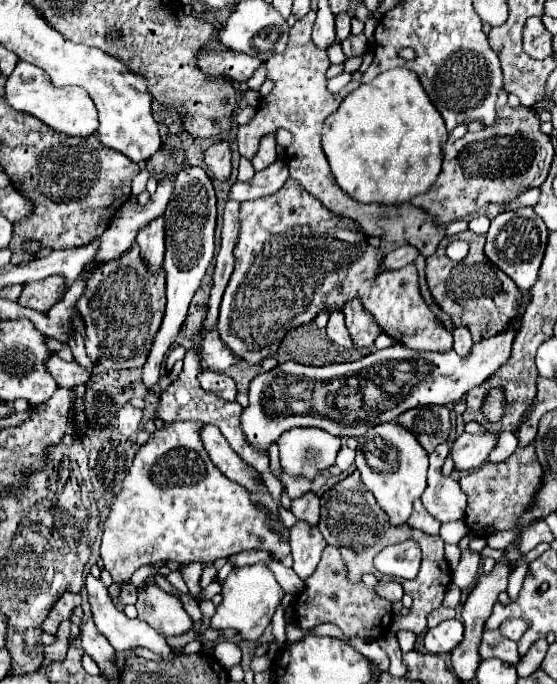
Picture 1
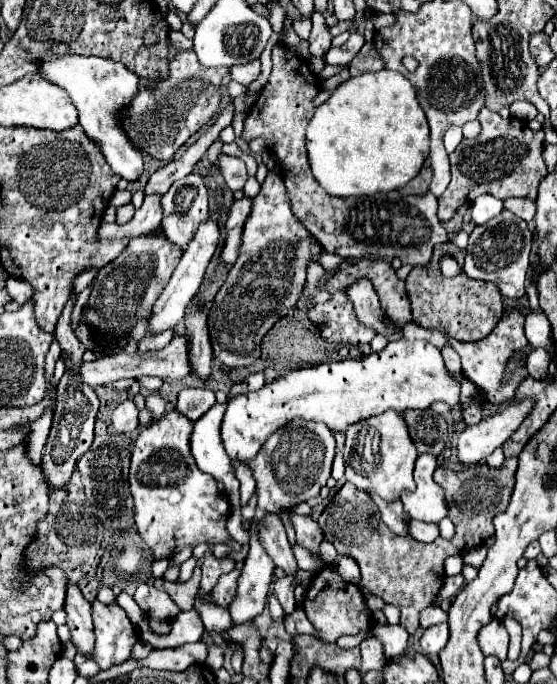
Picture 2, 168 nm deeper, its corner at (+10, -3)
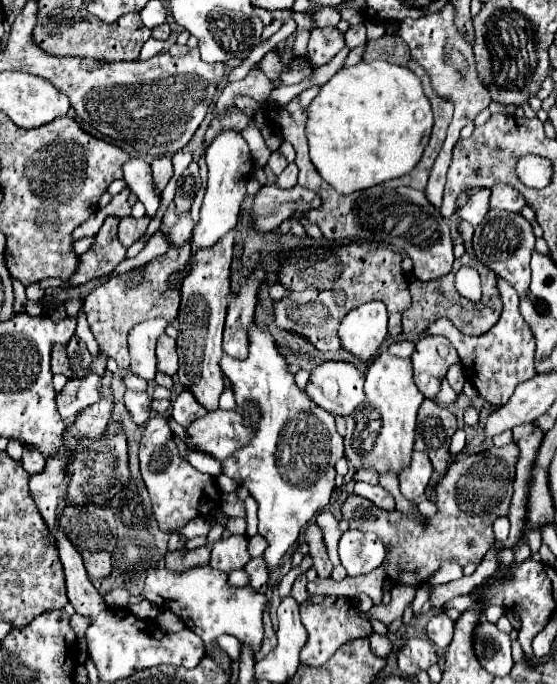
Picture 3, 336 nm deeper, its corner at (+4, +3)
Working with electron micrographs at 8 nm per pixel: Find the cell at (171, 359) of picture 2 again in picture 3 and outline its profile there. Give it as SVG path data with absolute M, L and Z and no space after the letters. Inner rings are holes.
M168 335L159 337L156 345L156 359L158 359L158 371L166 375L176 375L178 371L178 353L176 353L176 341Z

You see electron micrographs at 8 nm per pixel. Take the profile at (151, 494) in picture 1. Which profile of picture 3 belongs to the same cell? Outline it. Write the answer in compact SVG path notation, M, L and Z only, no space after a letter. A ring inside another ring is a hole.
M158 415L146 423L142 441L140 441L140 473L148 487L152 499L152 511L162 533L180 531L188 521L196 517L206 517L220 503L202 503L206 487L214 487L214 477L196 471L184 457L180 457L178 445L174 443L174 433L170 429L170 417Z

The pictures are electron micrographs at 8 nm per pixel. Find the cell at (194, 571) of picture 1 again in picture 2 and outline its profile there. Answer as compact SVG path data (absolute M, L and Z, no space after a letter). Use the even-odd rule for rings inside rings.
M200 595L196 599L196 605L194 605L204 621L204 627L208 631L214 631L214 633L226 633L228 629L234 627L228 611L224 607L218 607L218 605L208 605L208 603L202 603Z

